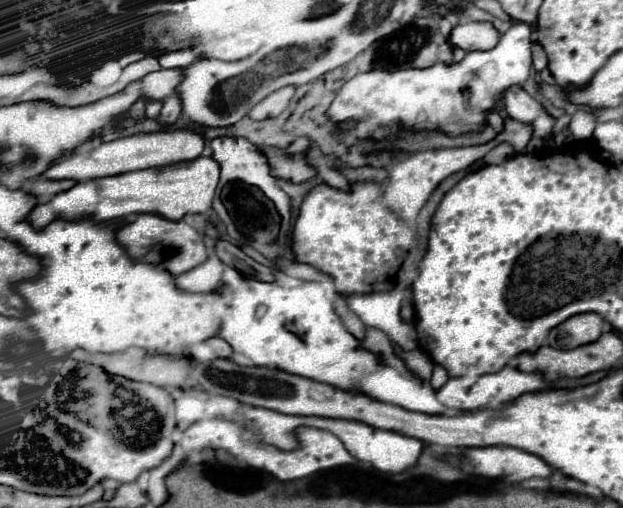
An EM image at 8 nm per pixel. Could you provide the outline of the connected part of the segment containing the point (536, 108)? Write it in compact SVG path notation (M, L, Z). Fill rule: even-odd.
M511 86L505 92L503 102L505 102L505 110L511 118L515 118L519 122L527 122L535 128L533 136L537 136L537 138L549 136L549 132L555 124L555 118L551 118L543 110L543 106L535 98L531 98L521 86Z

